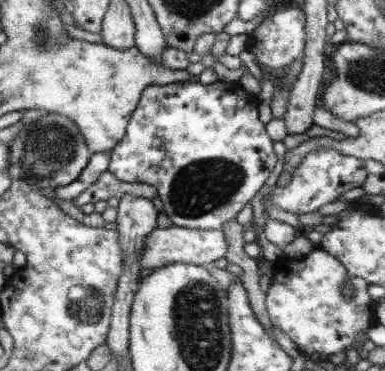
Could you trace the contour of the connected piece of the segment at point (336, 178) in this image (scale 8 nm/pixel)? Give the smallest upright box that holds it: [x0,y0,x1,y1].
[265,147,367,216]

